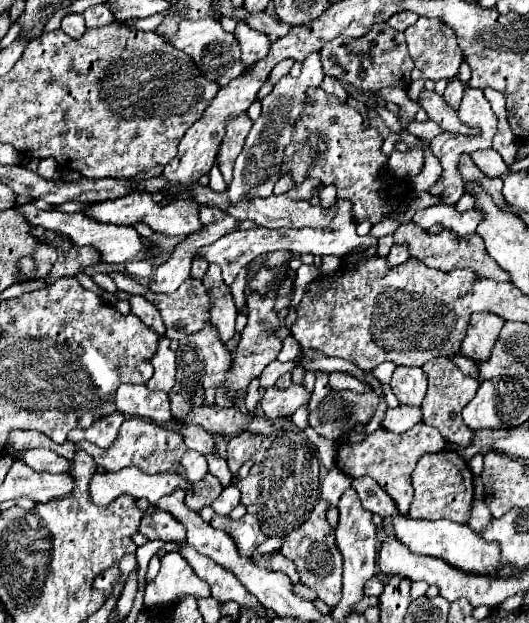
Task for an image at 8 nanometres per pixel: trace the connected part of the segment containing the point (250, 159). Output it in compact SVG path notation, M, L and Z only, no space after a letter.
M312 52L302 66L304 68L302 68L302 74L298 78L284 76L282 80L278 80L274 84L272 92L262 100L262 114L254 122L254 126L246 138L244 150L236 158L236 164L234 164L234 180L228 186L228 196L232 202L238 202L238 200L248 198L248 196L250 198L256 198L256 196L268 198L272 194L272 188L278 182L278 174L280 174L282 150L290 142L290 132L294 128L294 122L304 110L306 88L312 88L312 86L318 88L322 78L324 78L318 52Z

